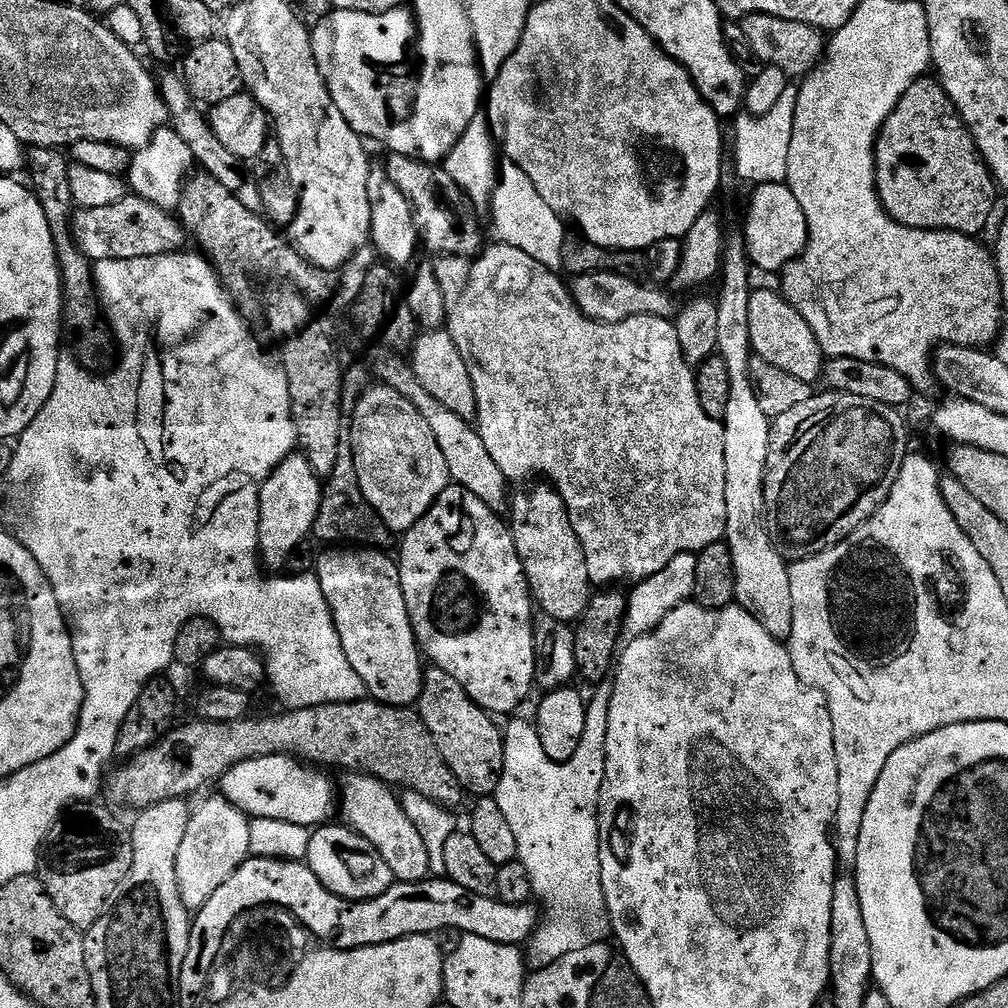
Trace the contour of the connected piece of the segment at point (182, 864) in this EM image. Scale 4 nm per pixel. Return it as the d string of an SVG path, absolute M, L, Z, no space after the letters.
M223 799L208 800L188 818L186 838L178 846L178 890L189 910L198 910L249 859L250 820Z

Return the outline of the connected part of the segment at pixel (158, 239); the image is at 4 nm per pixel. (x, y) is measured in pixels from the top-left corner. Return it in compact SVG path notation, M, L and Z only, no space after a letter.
M125 194L108 206L94 209L77 207L72 213L72 238L88 255L88 259L129 260L146 256L161 256L166 252L179 252L189 243L190 233L184 228L179 215L169 209L148 202L135 194Z

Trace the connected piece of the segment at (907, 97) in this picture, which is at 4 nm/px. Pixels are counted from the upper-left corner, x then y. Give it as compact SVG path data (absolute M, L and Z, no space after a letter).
M935 79L915 80L902 94L898 106L886 118L876 139L876 192L885 210L902 226L929 228L939 232L960 232L964 236L979 237L996 208L998 185L988 165L976 149L976 139L957 112L944 87Z

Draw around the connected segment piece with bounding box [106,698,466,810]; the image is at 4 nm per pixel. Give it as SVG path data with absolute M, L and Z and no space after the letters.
M361 698L353 704L323 704L314 708L284 710L281 713L281 716L272 716L266 720L249 718L235 720L232 724L195 722L196 724L188 724L185 728L173 727L154 747L121 763L124 765L113 776L111 773L107 777L106 796L108 792L109 798L124 808L145 810L171 800L184 800L191 792L202 791L207 784L215 785L242 762L250 762L263 756L291 756L305 765L319 766L324 770L341 768L344 774L372 776L393 789L405 788L405 793L426 798L447 810L456 810L466 799L458 778L454 778L442 754L438 754L438 746L434 746L430 730L426 730L415 711L391 708L388 704L377 704L371 698Z

